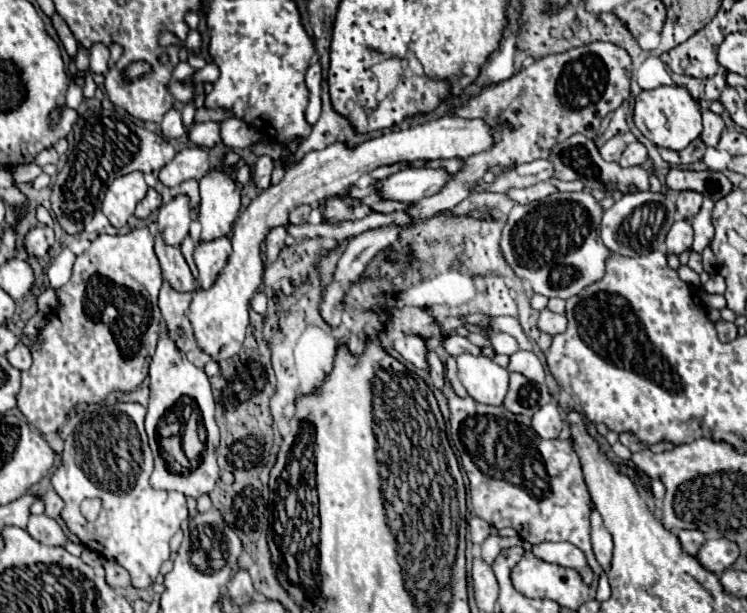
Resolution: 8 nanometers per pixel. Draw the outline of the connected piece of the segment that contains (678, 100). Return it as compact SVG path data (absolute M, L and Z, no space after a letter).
M658 86L652 90L642 90L636 96L634 122L638 130L658 148L684 150L692 140L696 140L702 134L700 106L684 86Z

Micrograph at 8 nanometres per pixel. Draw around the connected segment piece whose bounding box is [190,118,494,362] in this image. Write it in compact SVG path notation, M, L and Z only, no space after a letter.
M440 118L420 126L410 126L404 130L392 130L378 138L372 138L356 148L346 148L344 144L332 144L320 152L306 154L300 162L294 162L280 184L270 186L238 216L232 228L232 254L226 266L214 280L214 284L204 290L194 292L190 304L190 322L196 332L196 340L212 354L216 362L224 362L238 354L244 342L248 326L250 298L258 290L264 274L264 264L260 258L260 244L264 242L272 226L286 224L286 216L300 204L318 204L334 194L350 188L362 174L370 174L378 166L386 166L400 160L438 160L438 158L468 158L472 154L484 152L494 144L494 132L484 120L464 120L464 118Z

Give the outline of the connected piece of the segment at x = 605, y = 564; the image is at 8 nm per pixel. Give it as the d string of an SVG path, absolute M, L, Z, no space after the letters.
M592 506L592 514L590 514L590 524L592 524L592 546L594 546L596 560L600 562L602 570L608 572L610 570L610 558L612 558L612 536L604 528L602 516L598 514L598 510L594 506Z

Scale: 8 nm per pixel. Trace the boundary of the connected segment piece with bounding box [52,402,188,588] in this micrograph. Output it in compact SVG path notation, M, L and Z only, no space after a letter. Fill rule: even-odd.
M114 402L114 404L94 404L88 406L82 422L72 430L72 434L64 440L62 464L58 466L56 474L52 474L52 486L64 500L62 520L66 526L80 538L80 542L96 550L98 554L116 560L122 568L126 568L132 576L134 588L148 588L160 574L162 562L170 558L170 538L178 532L182 520L188 518L186 496L180 492L160 492L150 486L152 474L152 452L146 442L144 432L144 416L146 408L138 402ZM84 498L100 498L102 512L94 522L88 522L80 514L80 502Z

